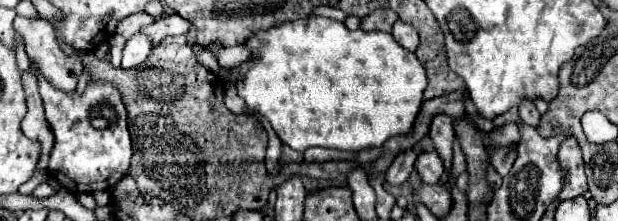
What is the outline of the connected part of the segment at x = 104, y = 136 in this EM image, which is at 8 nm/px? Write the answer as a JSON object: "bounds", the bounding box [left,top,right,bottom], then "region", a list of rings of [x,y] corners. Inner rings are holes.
{"bounds":[31,63,131,193],"region":[[[31,63],[39,77],[39,93],[45,107],[45,119],[49,121],[55,145],[51,149],[49,171],[53,177],[73,193],[107,191],[127,175],[131,161],[131,135],[127,129],[127,111],[121,103],[115,85],[105,81],[93,81],[87,85],[85,95],[61,93],[53,89]]]}

